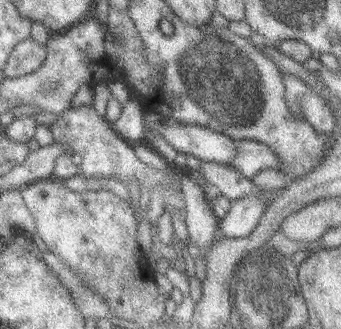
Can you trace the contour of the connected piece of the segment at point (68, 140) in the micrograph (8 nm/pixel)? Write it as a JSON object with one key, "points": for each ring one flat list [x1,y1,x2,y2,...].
{"points":[[81,105,74,109,69,107,59,114,57,121,51,123,49,129,55,143,61,143,69,148,77,163,77,175,86,179,105,178,110,181,121,180,121,182,136,178,140,193,144,191,150,193,157,185,161,185,163,212,177,211,178,214,183,214,184,205,181,194,173,193,173,189,169,189,168,177,161,171,140,162,133,153,132,145,119,137,109,121,97,115,91,105]]}

